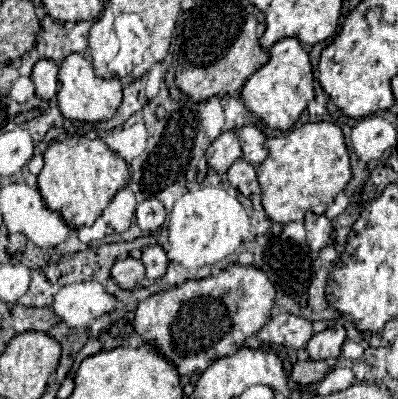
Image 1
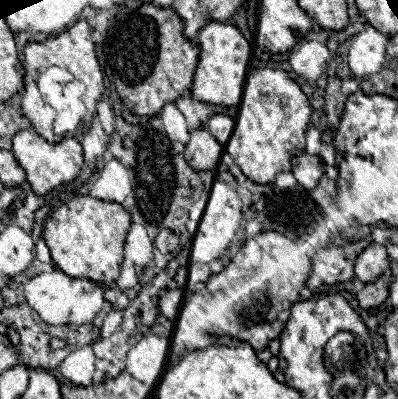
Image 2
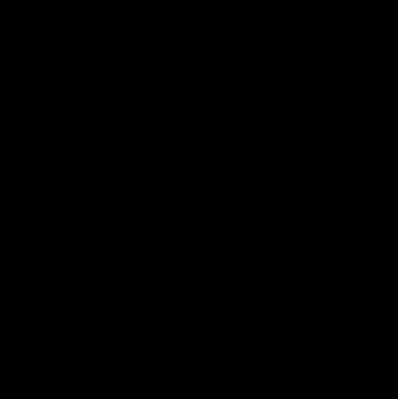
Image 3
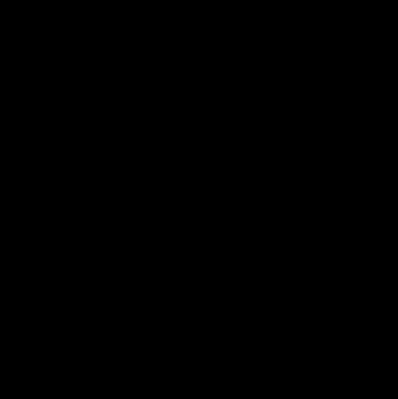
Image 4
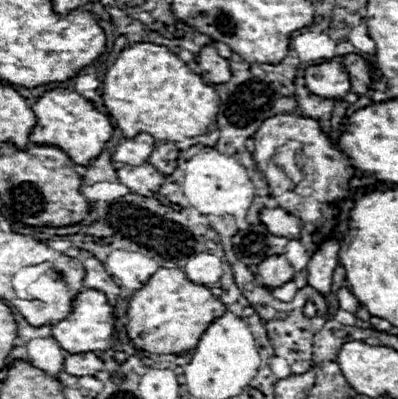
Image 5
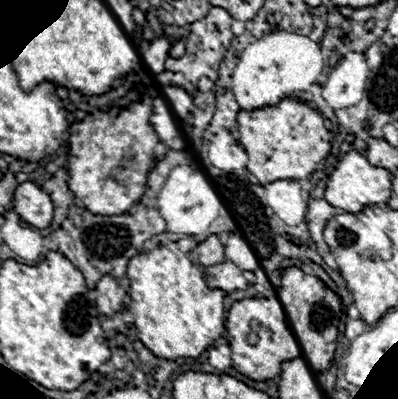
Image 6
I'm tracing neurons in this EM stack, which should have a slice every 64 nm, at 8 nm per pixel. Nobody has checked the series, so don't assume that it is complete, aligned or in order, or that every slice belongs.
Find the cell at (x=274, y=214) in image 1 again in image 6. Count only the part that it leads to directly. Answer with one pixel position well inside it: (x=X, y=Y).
(x=176, y=314)

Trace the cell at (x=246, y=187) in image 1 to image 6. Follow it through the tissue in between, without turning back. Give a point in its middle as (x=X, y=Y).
(x=206, y=253)

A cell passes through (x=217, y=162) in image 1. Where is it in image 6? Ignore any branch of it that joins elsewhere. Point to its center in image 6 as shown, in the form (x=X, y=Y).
(x=239, y=251)

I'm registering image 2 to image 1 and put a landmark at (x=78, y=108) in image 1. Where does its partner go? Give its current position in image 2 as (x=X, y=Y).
(x=51, y=181)

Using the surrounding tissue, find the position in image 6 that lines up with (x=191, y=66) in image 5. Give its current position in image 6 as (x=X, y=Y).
(x=127, y=303)

